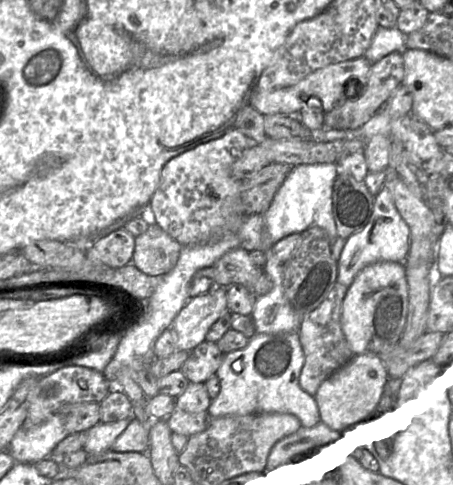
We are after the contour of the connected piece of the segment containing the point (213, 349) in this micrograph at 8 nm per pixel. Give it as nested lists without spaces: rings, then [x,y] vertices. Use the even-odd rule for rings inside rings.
[[[204,341],[189,352],[180,371],[190,383],[206,383],[216,374],[225,354],[216,343]]]

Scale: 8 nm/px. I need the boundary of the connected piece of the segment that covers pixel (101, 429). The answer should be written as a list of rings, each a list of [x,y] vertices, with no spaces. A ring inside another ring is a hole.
[[[130,415],[124,420],[110,424],[99,422],[86,431],[86,441],[83,450],[88,456],[100,455],[109,451],[116,439],[125,431],[132,420],[133,417]]]

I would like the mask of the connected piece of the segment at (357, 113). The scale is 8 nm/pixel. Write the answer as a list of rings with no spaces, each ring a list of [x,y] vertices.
[[[393,52],[382,60],[372,65],[368,82],[362,90],[358,90],[359,84],[348,82],[345,86],[345,98],[337,104],[331,111],[324,114],[324,126],[327,129],[337,130],[358,130],[379,110],[390,98],[392,93],[403,83],[404,79],[404,59],[403,52]]]

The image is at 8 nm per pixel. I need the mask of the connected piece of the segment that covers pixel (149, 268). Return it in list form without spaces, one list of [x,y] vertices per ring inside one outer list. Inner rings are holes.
[[[152,223],[141,235],[135,237],[135,247],[131,263],[144,274],[163,276],[176,265],[182,245]]]

